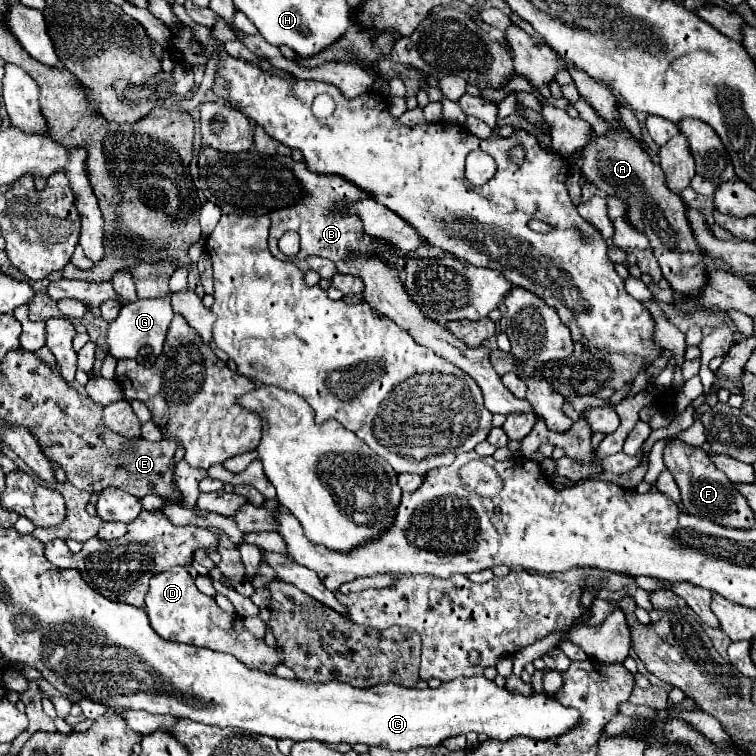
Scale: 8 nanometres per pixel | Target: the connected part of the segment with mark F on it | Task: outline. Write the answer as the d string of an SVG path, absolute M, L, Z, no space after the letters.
M668 439L664 447L664 465L674 475L680 487L686 513L732 529L748 529L754 525L754 513L744 501L744 497L732 487L728 477L712 465L710 457L702 449L686 445L680 439Z

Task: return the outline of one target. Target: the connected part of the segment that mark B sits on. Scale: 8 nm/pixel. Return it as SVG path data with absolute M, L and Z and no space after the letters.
M290 157L282 159L284 165L288 165L296 177L300 179L302 187L304 187L304 197L298 205L294 207L288 207L288 209L278 209L274 213L270 213L272 217L272 227L270 227L270 251L274 257L282 259L282 261L290 261L290 257L286 257L280 249L278 249L278 239L286 233L286 231L296 231L300 233L302 237L302 243L300 243L300 253L296 255L296 259L308 259L308 257L328 257L332 261L340 261L346 257L346 253L352 253L352 251L364 251L364 253L378 253L382 255L392 267L396 267L398 271L404 271L404 257L408 255L398 255L396 249L388 247L386 243L382 241L376 241L376 239L368 239L368 235L362 231L362 223L356 215L346 215L346 213L328 213L328 209L334 205L334 203L352 203L352 201L358 201L358 199L364 199L368 197L364 191L352 187L352 183L348 183L346 179L342 177L336 177L336 175L318 175L318 173L312 173L306 169L304 163L294 163Z

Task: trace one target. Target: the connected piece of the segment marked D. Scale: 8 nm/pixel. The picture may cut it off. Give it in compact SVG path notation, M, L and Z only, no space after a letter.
M172 567L150 579L150 589L146 593L146 613L152 629L162 639L206 647L220 653L230 653L250 669L258 669L268 675L276 665L284 663L284 653L280 651L278 645L270 647L266 645L264 639L256 639L244 627L244 619L240 615L224 613L216 605L214 597L200 593L186 567Z

